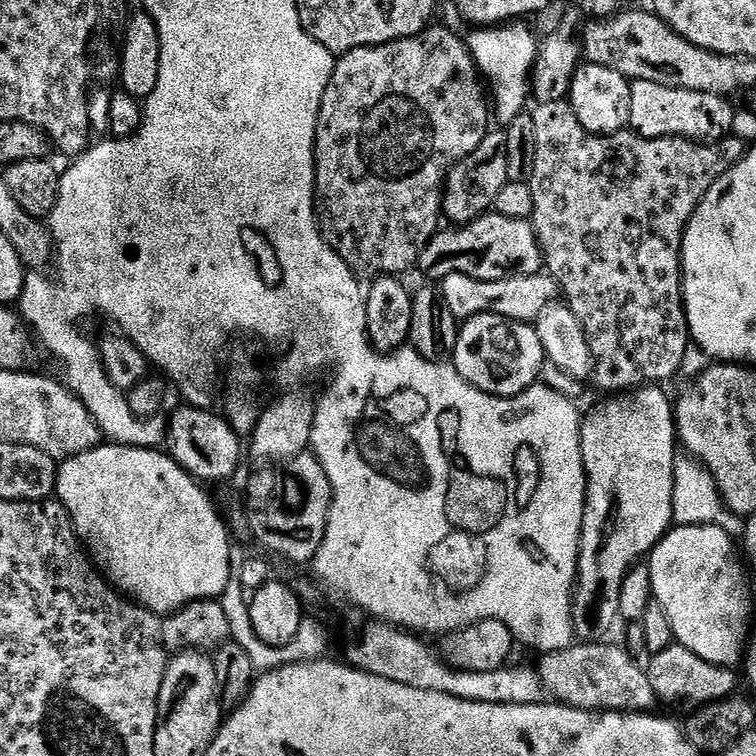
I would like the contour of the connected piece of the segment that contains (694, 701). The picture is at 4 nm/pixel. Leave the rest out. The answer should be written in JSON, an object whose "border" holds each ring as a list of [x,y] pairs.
{"border":[[[674,642],[666,650],[662,650],[662,654],[651,657],[647,662],[649,664],[646,664],[646,671],[650,686],[654,686],[657,701],[676,712],[691,714],[708,704],[737,695],[736,676],[732,668],[706,662],[681,644]]]}

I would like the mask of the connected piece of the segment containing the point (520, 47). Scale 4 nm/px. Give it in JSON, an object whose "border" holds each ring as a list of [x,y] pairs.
{"border":[[[512,22],[507,26],[480,26],[466,36],[466,43],[472,60],[476,63],[476,70],[490,89],[490,96],[494,101],[495,119],[497,116],[504,126],[512,124],[514,118],[518,118],[525,111],[524,103],[529,103],[530,100],[530,77],[536,61],[538,36],[536,40],[535,34],[524,24],[527,23]]]}

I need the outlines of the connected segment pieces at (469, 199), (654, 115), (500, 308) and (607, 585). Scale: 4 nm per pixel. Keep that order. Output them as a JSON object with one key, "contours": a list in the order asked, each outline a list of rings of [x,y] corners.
{"contours":[[[[489,131],[488,137],[466,158],[448,169],[442,189],[442,216],[445,221],[463,226],[485,215],[495,205],[498,190],[508,184],[506,174],[506,138],[504,132]]],[[[633,80],[630,83],[630,128],[640,136],[653,140],[667,136],[681,136],[684,140],[715,142],[732,131],[737,109],[731,99],[698,90],[678,90],[658,86],[658,82]]],[[[450,274],[445,280],[439,281],[438,287],[446,298],[446,306],[450,306],[450,314],[454,314],[460,322],[478,314],[491,312],[502,318],[535,322],[558,296],[556,279],[547,274],[505,280],[475,280],[466,274]]],[[[660,386],[637,388],[630,392],[609,395],[601,404],[593,406],[589,412],[583,413],[580,422],[580,445],[582,446],[582,462],[586,470],[586,510],[582,518],[582,538],[580,539],[580,561],[576,571],[576,590],[572,594],[572,625],[576,630],[577,637],[584,642],[600,642],[620,616],[620,595],[622,594],[622,582],[626,574],[641,558],[647,557],[655,548],[658,541],[665,536],[673,527],[672,499],[674,498],[674,466],[678,459],[678,437],[676,434],[676,414],[673,401],[668,401],[665,389]]]]}

